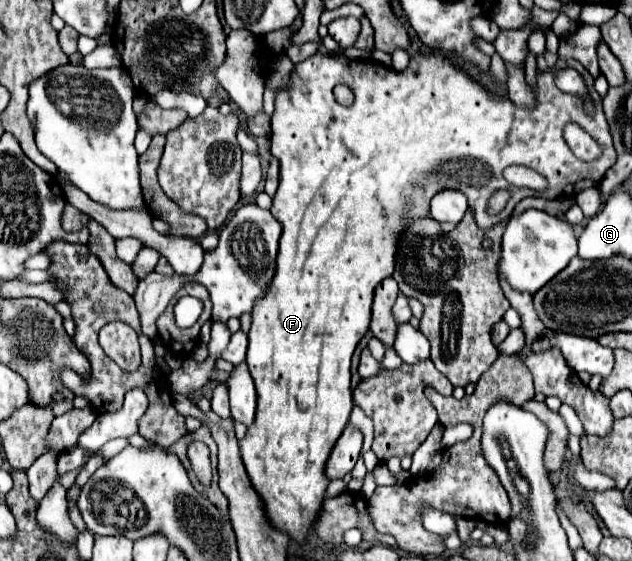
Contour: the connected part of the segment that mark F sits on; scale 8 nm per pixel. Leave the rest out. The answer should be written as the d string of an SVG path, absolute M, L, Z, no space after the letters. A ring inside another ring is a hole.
M432 51L432 53L414 53L410 57L410 65L406 71L394 71L388 69L386 65L376 63L374 59L350 59L346 55L338 55L338 57L324 57L324 55L312 55L306 61L294 65L292 77L290 77L290 85L288 89L284 89L282 93L278 93L276 97L276 111L272 115L272 155L280 161L280 187L272 199L272 207L270 213L278 219L278 223L282 225L282 237L280 237L280 249L278 249L278 259L276 259L276 275L270 283L270 289L266 291L266 295L256 301L254 311L252 311L252 329L250 329L250 343L248 343L248 369L252 373L254 385L256 385L256 393L258 393L258 409L256 409L256 421L254 425L248 429L246 437L240 441L240 451L242 451L242 459L244 459L244 467L250 475L250 481L254 485L254 489L260 493L260 497L264 499L266 505L266 515L270 517L270 523L282 531L286 531L290 537L294 537L296 541L302 541L312 525L312 521L316 519L316 513L322 505L324 499L324 491L328 485L328 479L324 475L324 465L326 459L330 455L330 449L334 447L336 439L340 437L342 429L348 423L350 411L352 411L352 389L350 389L350 359L352 353L358 345L358 341L364 337L364 333L368 331L370 325L370 315L372 315L372 297L374 297L374 289L378 283L382 283L386 277L392 277L394 273L394 265L396 265L396 251L398 251L398 237L402 237L402 229L406 229L406 221L410 221L410 217L430 217L430 199L434 197L434 193L440 193L442 189L458 189L468 197L468 205L474 213L474 221L478 225L478 229L486 231L492 229L494 225L506 221L512 211L514 205L518 201L522 201L524 197L536 197L542 195L544 199L556 199L556 197L568 197L568 195L576 195L582 189L588 187L598 187L598 183L602 181L604 173L616 163L616 151L612 147L612 135L608 131L608 123L606 117L602 113L602 97L594 91L594 77L590 77L590 73L586 73L586 69L578 63L578 61L562 61L558 59L558 63L550 69L550 71L536 71L538 73L538 81L532 87L536 93L536 103L532 109L528 107L516 107L504 93L498 91L490 91L488 87L484 87L478 79L474 79L472 75L468 75L466 71L462 71L458 65L454 65L454 61L450 61L444 53ZM564 67L572 67L576 69L582 77L584 77L584 85L588 89L588 95L594 103L594 115L590 117L584 109L584 99L578 95L566 95L560 93L554 87L554 71L556 69L564 69ZM336 83L344 83L350 85L350 89L354 91L356 99L352 103L352 107L342 107L340 103L336 103L332 89ZM568 123L578 123L586 133L590 133L602 147L604 153L598 161L592 163L584 163L580 161L568 147L566 139L564 139L564 127ZM510 165L524 165L530 167L534 171L538 171L542 177L546 177L548 181L548 189L544 191L534 191L534 189L526 189L526 187L518 187L518 191L512 191L512 199L506 205L506 209L496 215L496 217L488 217L486 215L486 203L490 199L490 195L498 189L510 187L510 183L504 179L502 171Z

